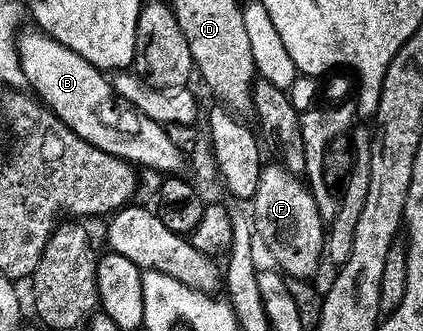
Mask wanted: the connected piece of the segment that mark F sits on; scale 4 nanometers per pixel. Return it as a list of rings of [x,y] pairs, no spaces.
[[[280,163],[266,164],[251,202],[261,244],[265,249],[269,248],[272,264],[289,279],[316,278],[321,257],[323,261],[327,249],[327,225],[319,215],[319,207],[308,184]]]

